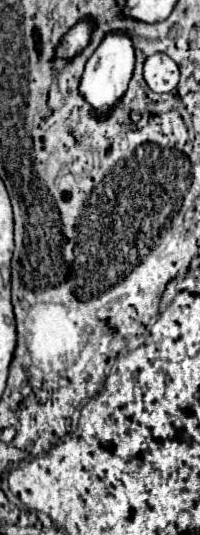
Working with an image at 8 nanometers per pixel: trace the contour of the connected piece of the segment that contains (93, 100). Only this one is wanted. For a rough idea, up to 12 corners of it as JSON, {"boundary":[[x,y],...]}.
{"boundary":[[125,32],[87,60],[79,94],[101,120],[127,92],[135,64]]}

